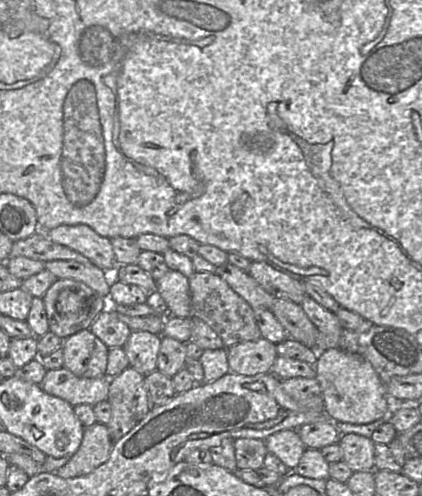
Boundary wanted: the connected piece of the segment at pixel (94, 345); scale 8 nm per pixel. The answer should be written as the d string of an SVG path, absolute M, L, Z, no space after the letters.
M83 329L63 342L63 366L77 376L106 376L109 348L90 329Z

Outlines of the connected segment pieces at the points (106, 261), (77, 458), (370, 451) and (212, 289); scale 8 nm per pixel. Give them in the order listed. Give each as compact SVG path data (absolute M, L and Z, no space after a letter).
M60 225L45 233L53 242L81 253L112 276L118 267L111 240L100 236L87 225Z
M96 422L85 427L78 450L56 473L61 478L75 478L87 475L105 463L111 453L113 440L107 425Z
M342 434L338 444L342 449L342 461L353 472L374 472L374 442L359 434Z
M194 272L189 277L192 316L207 323L221 338L227 349L232 345L262 337L253 307L236 293L219 275Z

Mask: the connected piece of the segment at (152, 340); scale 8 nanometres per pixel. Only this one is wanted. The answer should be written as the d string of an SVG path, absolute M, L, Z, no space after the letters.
M134 330L123 348L129 365L144 376L157 369L157 359L162 335L149 331Z

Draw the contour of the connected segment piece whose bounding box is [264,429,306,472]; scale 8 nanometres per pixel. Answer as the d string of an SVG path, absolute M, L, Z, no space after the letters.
M281 430L265 440L267 451L277 456L292 472L298 465L306 447L297 430Z

